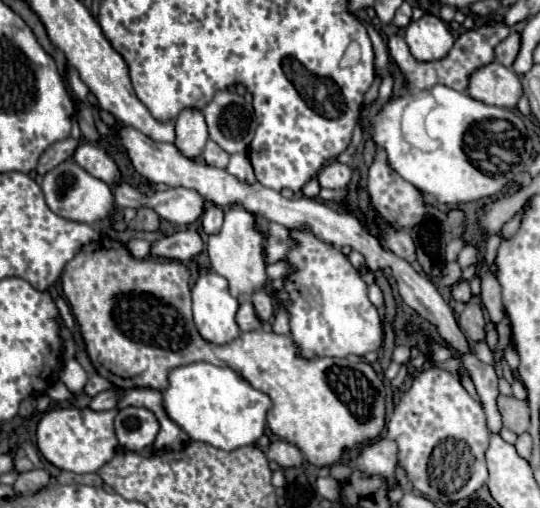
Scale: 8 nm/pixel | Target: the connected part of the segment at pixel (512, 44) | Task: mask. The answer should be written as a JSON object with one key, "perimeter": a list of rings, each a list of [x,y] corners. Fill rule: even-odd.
{"perimeter":[[[511,31],[507,39],[503,39],[497,47],[495,47],[495,61],[505,65],[505,67],[511,67],[517,53],[519,53],[519,45],[521,45],[521,35],[517,31]]]}

